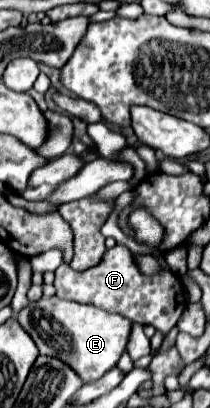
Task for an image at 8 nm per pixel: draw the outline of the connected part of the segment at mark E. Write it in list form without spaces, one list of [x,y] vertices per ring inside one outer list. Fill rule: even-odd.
[[[54,296],[30,302],[18,314],[18,322],[32,336],[40,354],[60,358],[72,370],[78,370],[82,382],[94,382],[112,370],[124,354],[132,332],[132,322],[120,314],[110,314],[90,304],[58,300]],[[66,334],[70,334],[70,344],[64,340]]]

